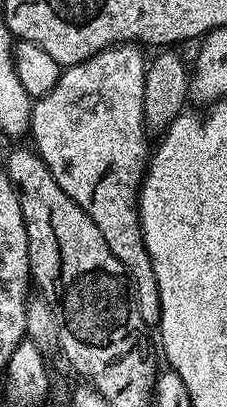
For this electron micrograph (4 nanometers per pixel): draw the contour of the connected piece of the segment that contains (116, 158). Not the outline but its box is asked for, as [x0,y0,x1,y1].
[29,44,161,326]

